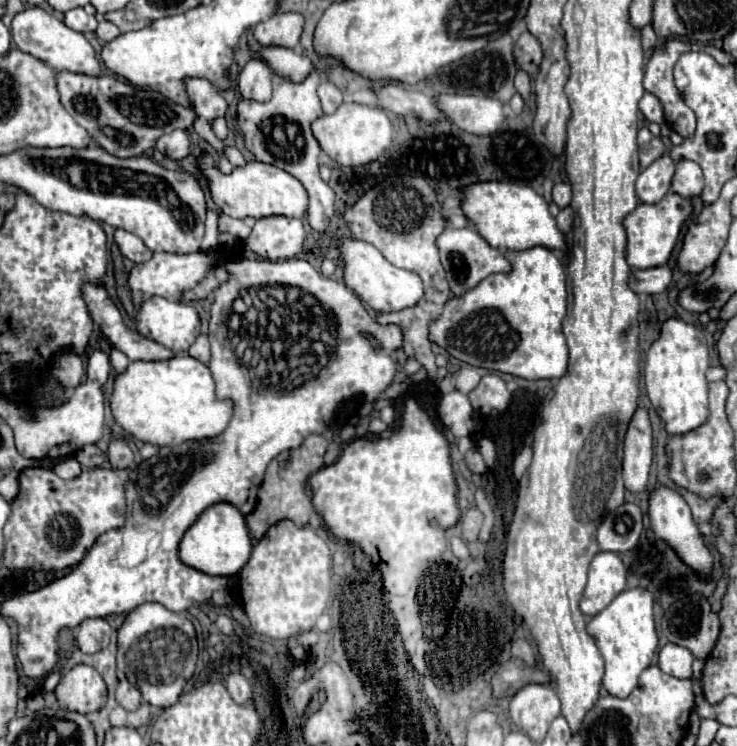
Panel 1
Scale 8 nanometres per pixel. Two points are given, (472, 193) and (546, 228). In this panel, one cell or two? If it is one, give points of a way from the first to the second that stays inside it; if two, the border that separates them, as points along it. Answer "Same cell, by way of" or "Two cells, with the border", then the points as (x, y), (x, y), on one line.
Same cell, by way of (492, 208), (525, 213)

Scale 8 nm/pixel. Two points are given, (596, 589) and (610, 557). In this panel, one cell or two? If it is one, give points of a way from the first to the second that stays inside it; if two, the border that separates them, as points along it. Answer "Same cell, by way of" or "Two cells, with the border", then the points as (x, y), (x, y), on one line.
Same cell, by way of (595, 584)

